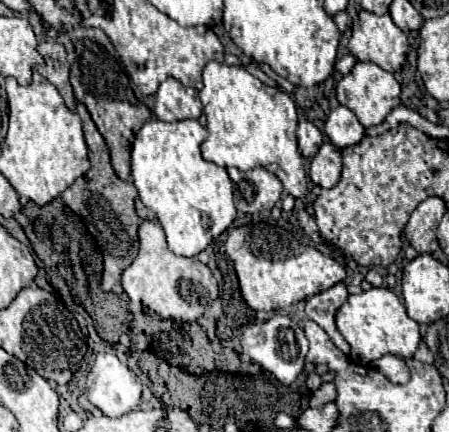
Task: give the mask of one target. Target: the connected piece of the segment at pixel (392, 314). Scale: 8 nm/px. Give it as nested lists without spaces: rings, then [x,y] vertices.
[[[384,287],[350,295],[348,301],[336,311],[334,321],[342,337],[350,343],[350,359],[360,365],[376,361],[388,353],[408,359],[414,355],[422,339],[418,331],[418,323],[408,317],[400,299],[390,289],[384,289]]]

